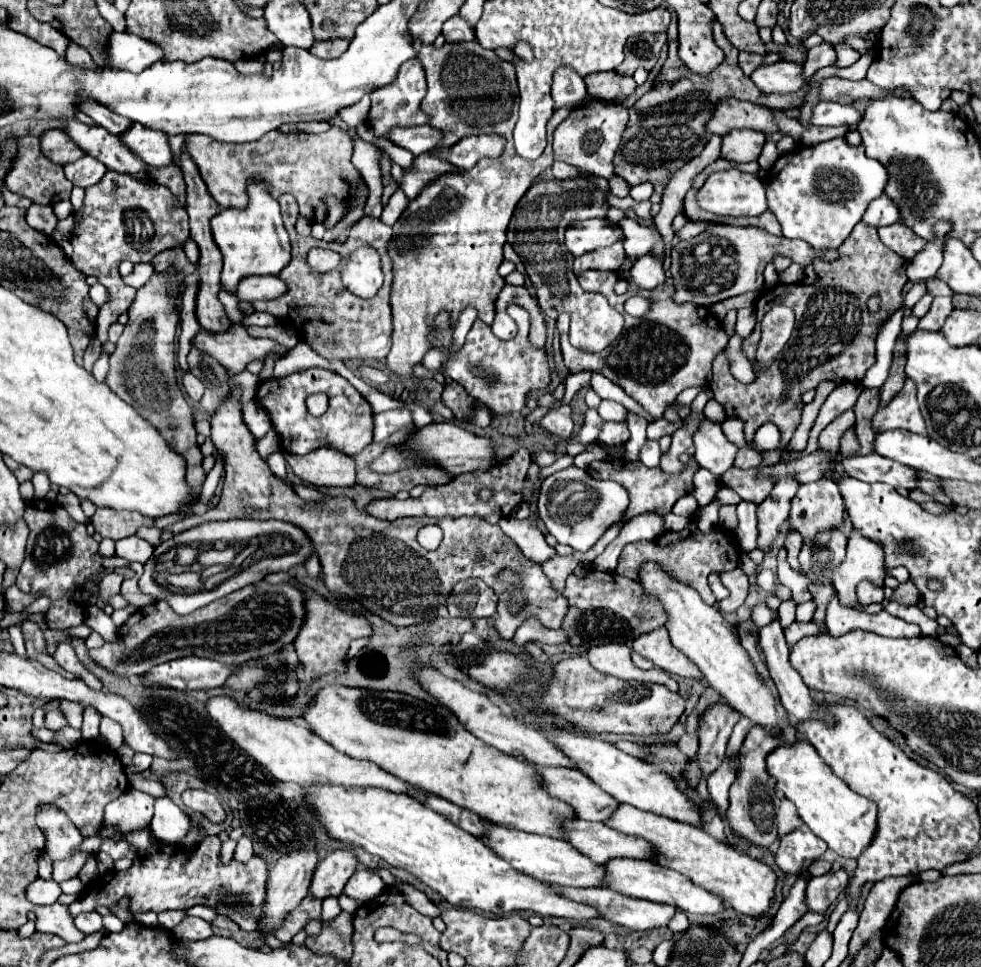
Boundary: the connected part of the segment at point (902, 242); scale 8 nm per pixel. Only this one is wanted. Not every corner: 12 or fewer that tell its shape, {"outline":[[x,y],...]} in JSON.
{"outline":[[901,222],[879,228],[885,246],[905,260],[927,244]]}

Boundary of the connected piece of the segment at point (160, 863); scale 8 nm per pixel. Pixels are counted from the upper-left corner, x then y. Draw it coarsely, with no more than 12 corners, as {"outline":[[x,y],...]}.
{"outline":[[219,838],[189,852],[157,842],[129,870],[87,884],[69,914],[217,908],[255,932],[263,860],[217,860]]}

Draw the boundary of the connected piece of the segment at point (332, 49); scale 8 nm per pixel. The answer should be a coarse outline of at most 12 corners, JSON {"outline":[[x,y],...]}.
{"outline":[[345,38],[327,40],[309,48],[313,56],[339,58],[349,46]]}

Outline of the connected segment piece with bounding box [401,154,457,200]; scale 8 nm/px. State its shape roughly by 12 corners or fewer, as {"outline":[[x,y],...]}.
{"outline":[[419,154],[403,176],[409,200],[443,174],[457,172],[449,162]]}

